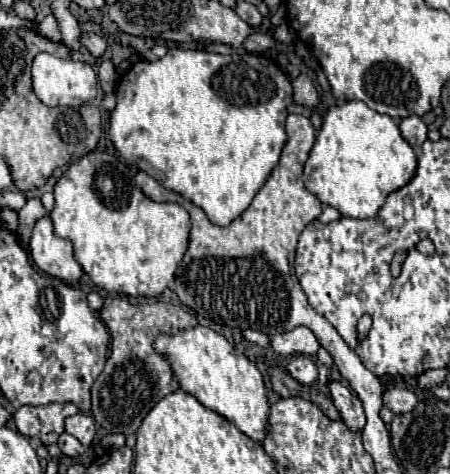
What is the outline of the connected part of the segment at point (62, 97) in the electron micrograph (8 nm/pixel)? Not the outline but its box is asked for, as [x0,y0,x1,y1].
[32,53,96,107]

